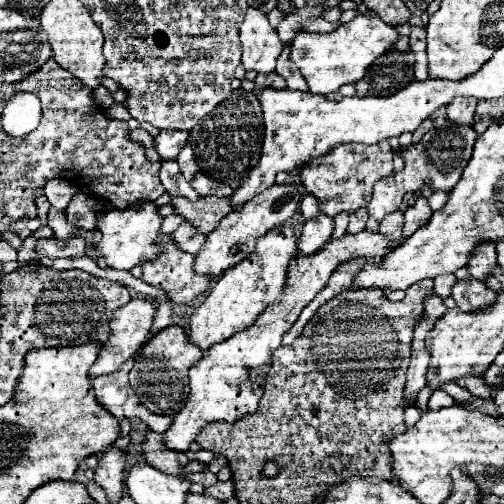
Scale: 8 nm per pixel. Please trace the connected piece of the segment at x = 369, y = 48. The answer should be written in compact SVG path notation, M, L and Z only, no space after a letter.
M355 16L351 22L337 28L331 34L303 34L303 46L291 48L291 60L303 72L309 92L313 94L329 94L339 90L343 84L359 82L367 68L375 62L375 58L383 56L397 42L399 32L395 26L385 24L377 16Z

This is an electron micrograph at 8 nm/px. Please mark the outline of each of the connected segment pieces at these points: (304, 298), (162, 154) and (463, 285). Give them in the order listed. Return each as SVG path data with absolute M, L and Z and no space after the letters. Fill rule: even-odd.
M363 230L359 234L343 234L341 238L331 238L323 248L319 248L311 256L299 254L293 264L289 264L287 270L287 280L281 296L257 316L257 320L233 334L229 340L223 340L221 344L215 344L209 348L209 352L203 354L201 362L197 362L189 370L189 380L191 380L191 392L185 402L185 408L175 416L171 428L163 434L167 448L177 450L177 452L187 452L189 444L195 440L197 432L205 428L209 422L225 420L225 422L235 422L247 414L257 412L257 404L263 396L263 384L265 376L271 366L271 354L275 348L281 346L281 336L293 326L301 310L315 298L317 292L323 290L327 284L331 272L341 264L351 258L359 256L387 256L393 248L397 248L405 236L395 242L389 240L389 236L383 236L379 232L369 232Z
M161 132L153 144L155 150L159 154L159 162L167 162L167 160L175 160L179 150L183 148L183 144L187 142L189 134L187 132Z
M457 280L453 290L451 290L451 298L457 302L457 306L465 312L473 312L479 308L485 308L489 304L493 304L493 300L497 298L495 292L491 288L487 288L481 280Z

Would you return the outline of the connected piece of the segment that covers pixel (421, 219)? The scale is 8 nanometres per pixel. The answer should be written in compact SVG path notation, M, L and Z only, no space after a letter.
M419 196L417 202L413 206L409 206L407 212L405 212L405 228L403 228L403 232L407 234L407 232L419 230L421 226L425 226L425 222L429 222L431 214L433 214L433 210L429 208L427 198Z

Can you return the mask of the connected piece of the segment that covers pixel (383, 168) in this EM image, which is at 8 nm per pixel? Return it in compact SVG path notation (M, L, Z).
M381 140L377 144L339 144L331 148L325 156L313 158L305 162L305 166L299 170L299 184L307 190L307 194L315 196L325 216L337 216L339 212L355 212L361 206L369 204L371 192L377 180L389 176L393 172L393 152L387 140Z

